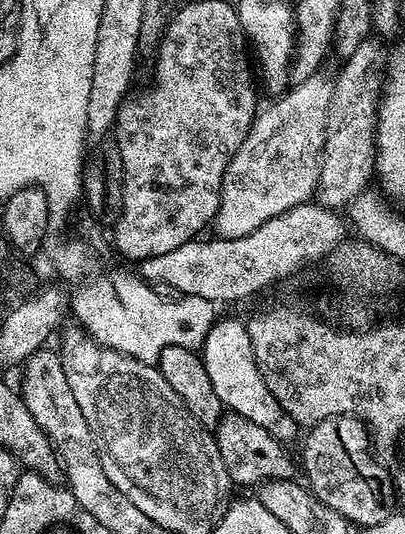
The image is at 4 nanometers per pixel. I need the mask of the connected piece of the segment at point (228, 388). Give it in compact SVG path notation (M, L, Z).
M219 317L208 332L200 353L204 368L208 368L212 388L216 388L216 396L220 396L223 407L229 413L244 416L244 420L252 420L252 424L260 424L260 428L264 428L276 441L283 444L290 444L290 441L300 434L298 423L288 417L284 408L280 408L276 396L268 392L268 384L264 384L256 368L252 340L241 317Z

